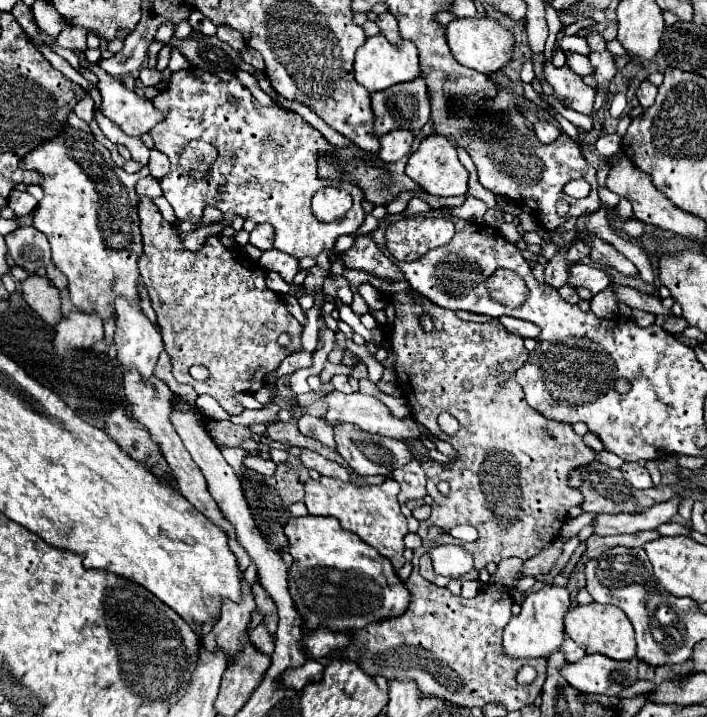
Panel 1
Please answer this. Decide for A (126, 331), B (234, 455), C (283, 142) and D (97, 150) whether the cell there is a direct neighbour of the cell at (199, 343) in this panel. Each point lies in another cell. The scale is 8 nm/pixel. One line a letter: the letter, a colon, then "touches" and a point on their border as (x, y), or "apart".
A: touches (161, 338)
B: apart
C: touches (201, 246)
D: touches (141, 240)

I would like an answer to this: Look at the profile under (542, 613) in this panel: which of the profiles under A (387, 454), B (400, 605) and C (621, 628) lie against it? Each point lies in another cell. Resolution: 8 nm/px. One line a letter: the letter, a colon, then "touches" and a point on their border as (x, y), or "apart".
A: apart
B: apart
C: touches (562, 623)

